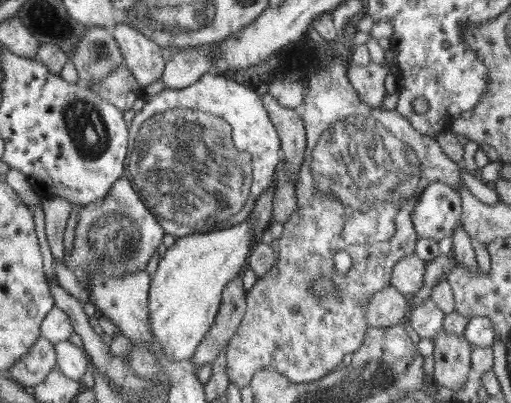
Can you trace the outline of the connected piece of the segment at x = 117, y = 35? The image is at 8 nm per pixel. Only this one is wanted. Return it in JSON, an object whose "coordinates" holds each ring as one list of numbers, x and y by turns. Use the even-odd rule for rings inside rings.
{"coordinates":[[116,24,112,27,113,37,121,47,121,55,124,56,124,64,137,78,136,82,145,88,160,81,167,59,163,46,147,37,143,30,138,30,134,25]]}

